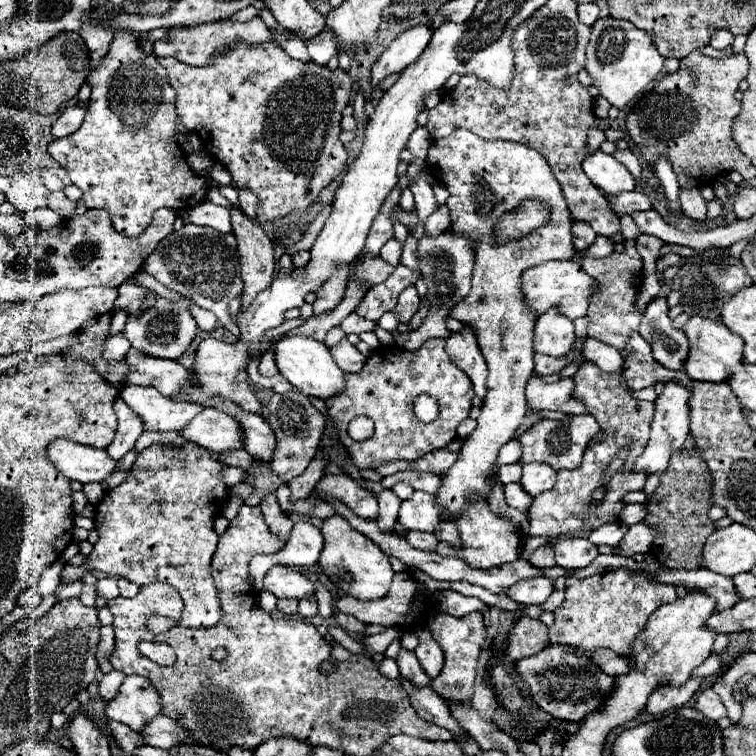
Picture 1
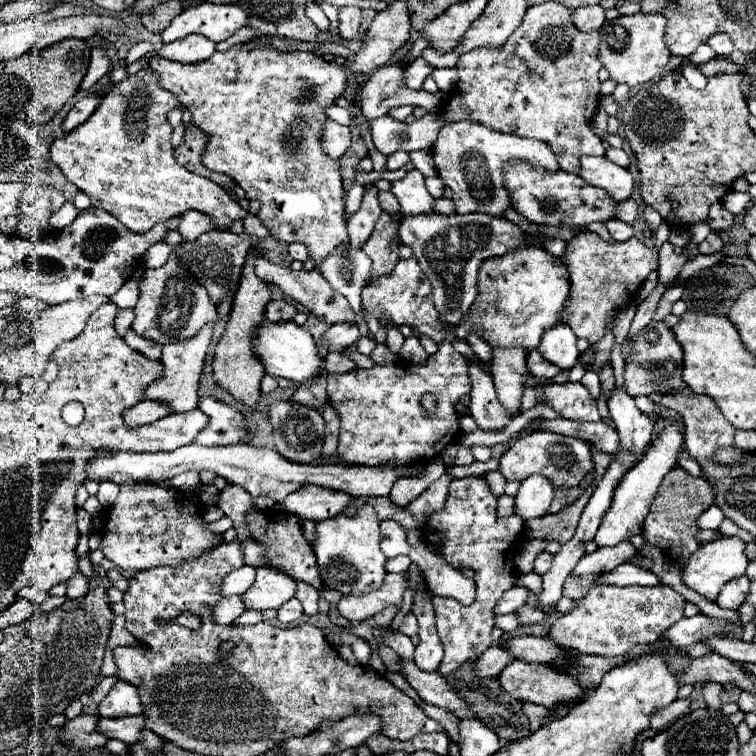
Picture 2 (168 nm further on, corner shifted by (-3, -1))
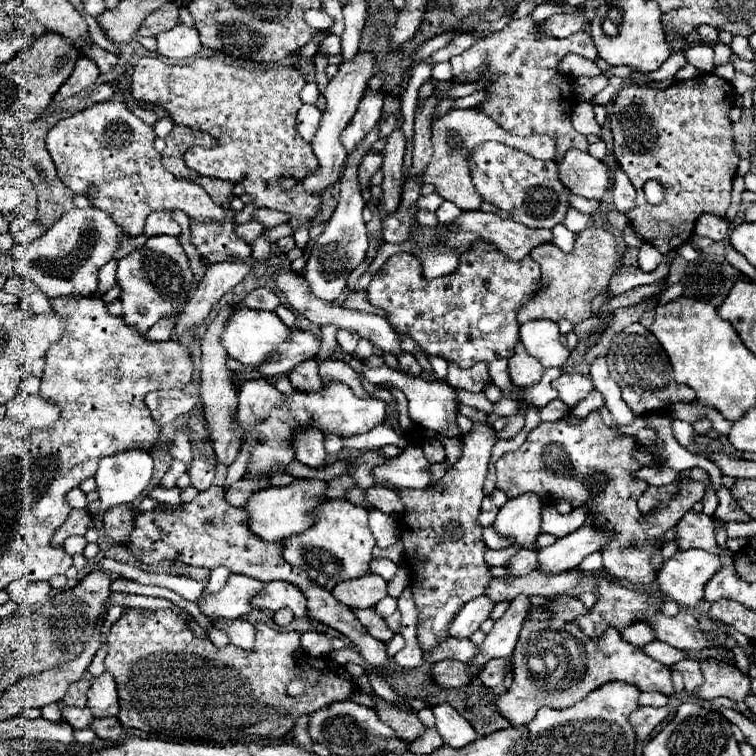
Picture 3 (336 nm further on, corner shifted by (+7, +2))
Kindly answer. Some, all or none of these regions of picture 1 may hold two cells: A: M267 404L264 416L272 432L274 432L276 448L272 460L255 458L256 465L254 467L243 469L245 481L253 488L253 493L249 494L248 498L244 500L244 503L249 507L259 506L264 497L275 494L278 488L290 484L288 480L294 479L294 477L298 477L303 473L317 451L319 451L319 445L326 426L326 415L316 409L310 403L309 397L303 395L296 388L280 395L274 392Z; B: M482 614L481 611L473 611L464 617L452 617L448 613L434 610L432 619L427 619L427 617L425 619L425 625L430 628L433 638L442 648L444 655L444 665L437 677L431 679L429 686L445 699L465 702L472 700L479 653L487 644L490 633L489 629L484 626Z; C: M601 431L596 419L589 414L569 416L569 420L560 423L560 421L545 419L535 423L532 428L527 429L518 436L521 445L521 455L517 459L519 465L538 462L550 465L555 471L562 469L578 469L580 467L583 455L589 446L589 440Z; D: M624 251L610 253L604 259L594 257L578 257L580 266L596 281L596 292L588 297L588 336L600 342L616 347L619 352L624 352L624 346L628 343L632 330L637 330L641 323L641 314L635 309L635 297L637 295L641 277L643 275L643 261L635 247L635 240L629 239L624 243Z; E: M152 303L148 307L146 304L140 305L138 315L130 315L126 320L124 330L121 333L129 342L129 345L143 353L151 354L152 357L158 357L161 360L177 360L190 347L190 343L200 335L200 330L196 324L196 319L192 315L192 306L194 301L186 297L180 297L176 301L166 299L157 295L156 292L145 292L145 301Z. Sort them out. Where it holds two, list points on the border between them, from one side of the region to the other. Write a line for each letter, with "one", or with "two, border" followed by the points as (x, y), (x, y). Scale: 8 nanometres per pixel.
A: two, border (269, 460), (269, 465), (277, 473), (288, 479)
B: one
C: one
D: one
E: one

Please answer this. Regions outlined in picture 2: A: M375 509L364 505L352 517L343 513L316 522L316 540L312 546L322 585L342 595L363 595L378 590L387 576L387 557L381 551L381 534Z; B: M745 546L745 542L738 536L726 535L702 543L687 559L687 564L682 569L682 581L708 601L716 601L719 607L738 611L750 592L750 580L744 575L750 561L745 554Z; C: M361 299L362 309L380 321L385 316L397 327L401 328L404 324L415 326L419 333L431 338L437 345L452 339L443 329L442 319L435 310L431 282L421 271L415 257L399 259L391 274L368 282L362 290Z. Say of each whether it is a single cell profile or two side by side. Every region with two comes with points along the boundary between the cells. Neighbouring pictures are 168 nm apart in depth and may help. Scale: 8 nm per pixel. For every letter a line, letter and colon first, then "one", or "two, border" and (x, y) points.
A: one
B: two, border (744, 575), (730, 580), (718, 592), (716, 600)
C: one

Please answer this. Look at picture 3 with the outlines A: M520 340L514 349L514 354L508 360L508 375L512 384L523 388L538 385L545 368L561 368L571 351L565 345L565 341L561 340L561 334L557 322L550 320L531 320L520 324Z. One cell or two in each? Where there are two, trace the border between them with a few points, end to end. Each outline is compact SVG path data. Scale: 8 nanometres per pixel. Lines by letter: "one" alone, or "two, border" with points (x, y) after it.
A: two, border (520, 339), (526, 352), (546, 367)

